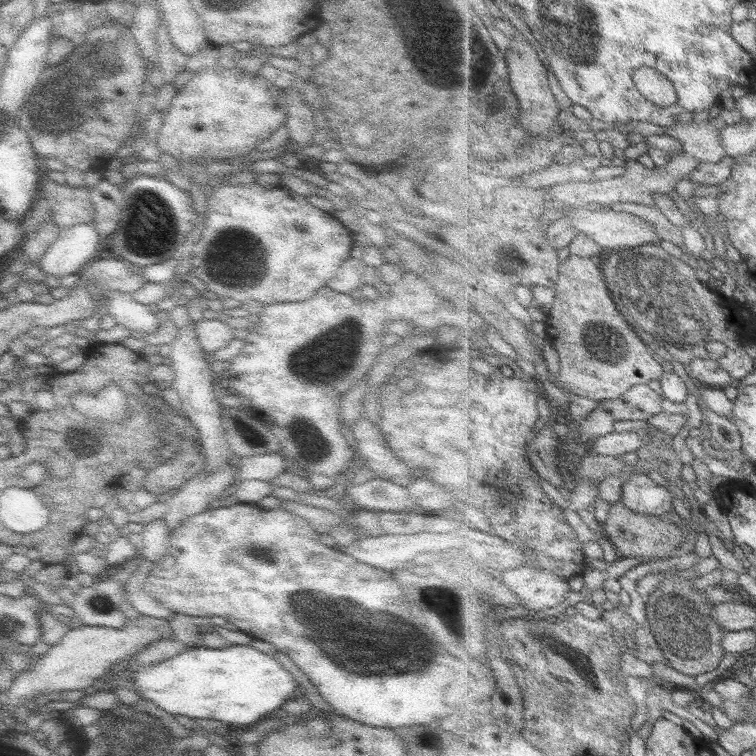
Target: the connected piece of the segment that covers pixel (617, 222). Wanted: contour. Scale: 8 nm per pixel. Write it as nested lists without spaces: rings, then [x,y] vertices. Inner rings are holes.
[[[578,210],[576,231],[592,237],[607,252],[616,252],[618,248],[636,248],[644,244],[662,244],[662,238],[648,220],[616,210]]]

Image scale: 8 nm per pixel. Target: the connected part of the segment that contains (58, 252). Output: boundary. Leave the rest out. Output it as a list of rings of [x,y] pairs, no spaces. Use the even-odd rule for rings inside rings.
[[[94,223],[61,229],[48,252],[44,252],[44,256],[38,260],[42,271],[61,280],[78,273],[93,257],[98,257],[98,252],[103,252],[103,245]]]

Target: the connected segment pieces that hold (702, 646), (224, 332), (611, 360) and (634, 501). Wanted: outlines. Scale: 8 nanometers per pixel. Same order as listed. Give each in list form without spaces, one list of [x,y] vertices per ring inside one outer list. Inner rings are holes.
[[[678,570],[660,571],[664,574],[662,583],[646,598],[647,618],[658,643],[668,657],[671,666],[689,677],[714,672],[727,651],[724,649],[724,638],[727,631],[716,621],[717,605],[706,596],[704,590],[694,589],[692,580],[682,580]]]
[[[209,314],[198,323],[196,333],[198,333],[198,341],[202,349],[210,356],[217,350],[226,348],[235,339],[235,329],[232,325],[212,318],[212,315]]]
[[[571,255],[561,263],[557,298],[547,315],[546,337],[561,354],[562,370],[556,374],[559,386],[592,400],[614,400],[636,385],[661,381],[664,366],[654,358],[648,342],[626,322],[607,284],[602,264]]]
[[[634,473],[623,486],[624,504],[634,512],[643,515],[668,515],[674,512],[676,496],[654,482],[648,473]]]

